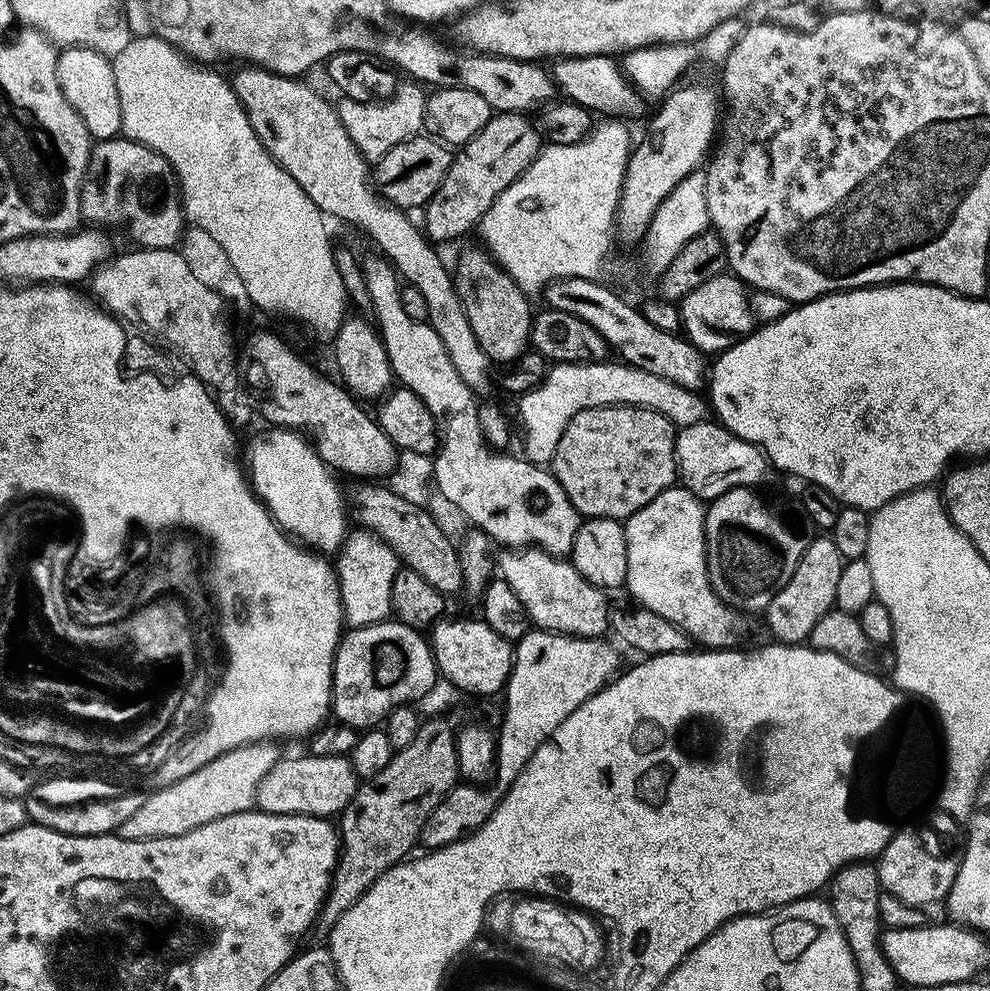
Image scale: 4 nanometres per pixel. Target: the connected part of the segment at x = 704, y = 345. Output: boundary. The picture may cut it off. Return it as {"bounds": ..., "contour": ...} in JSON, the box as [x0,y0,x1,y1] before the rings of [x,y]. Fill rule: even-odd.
{"bounds":[678,274,758,354],"contour":[[[721,274],[710,278],[698,286],[684,299],[679,301],[678,311],[683,335],[692,347],[701,354],[719,354],[729,347],[728,336],[743,338],[757,327],[758,321],[752,317],[752,308],[748,305],[748,292],[743,280],[731,274]]]}

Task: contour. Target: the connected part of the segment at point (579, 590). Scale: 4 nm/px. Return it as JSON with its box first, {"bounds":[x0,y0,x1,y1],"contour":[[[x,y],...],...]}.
{"bounds":[498,550,610,638],"contour":[[[508,550],[505,556],[498,560],[498,572],[506,583],[517,595],[518,602],[524,607],[525,614],[529,621],[537,629],[545,632],[557,632],[560,636],[586,636],[589,638],[600,638],[605,635],[604,631],[609,631],[610,616],[608,620],[608,600],[605,589],[595,588],[571,562],[547,554],[533,554],[528,550]]]}

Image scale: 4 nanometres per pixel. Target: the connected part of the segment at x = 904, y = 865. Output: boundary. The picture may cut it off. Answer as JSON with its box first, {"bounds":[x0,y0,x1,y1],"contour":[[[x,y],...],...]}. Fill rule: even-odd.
{"bounds":[878,831,961,910],"contour":[[[897,831],[892,837],[892,841],[884,848],[878,857],[878,871],[880,887],[887,895],[895,900],[900,900],[912,908],[921,910],[927,909],[927,904],[932,904],[935,900],[943,901],[952,889],[954,878],[960,869],[961,857],[944,849],[944,844],[938,837],[928,837],[924,832],[904,832]]]}

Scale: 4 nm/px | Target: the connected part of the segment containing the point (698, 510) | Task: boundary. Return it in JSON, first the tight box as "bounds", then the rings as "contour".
{"bounds":[623,486,741,650],"contour":[[[673,486],[623,521],[626,534],[624,582],[626,592],[636,599],[639,607],[678,625],[695,643],[696,640],[700,643],[697,645],[726,650],[740,640],[741,617],[716,599],[708,581],[705,511],[705,505],[687,488]]]}

